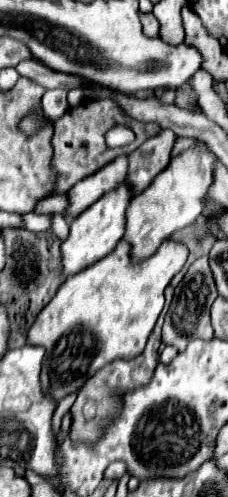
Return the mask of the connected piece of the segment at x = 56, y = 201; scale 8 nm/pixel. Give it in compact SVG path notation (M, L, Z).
M54 196L52 200L44 200L44 204L40 204L40 208L36 208L38 214L62 214L64 218L68 218L68 212L64 212L64 208L68 210L68 196L64 202L64 196Z

